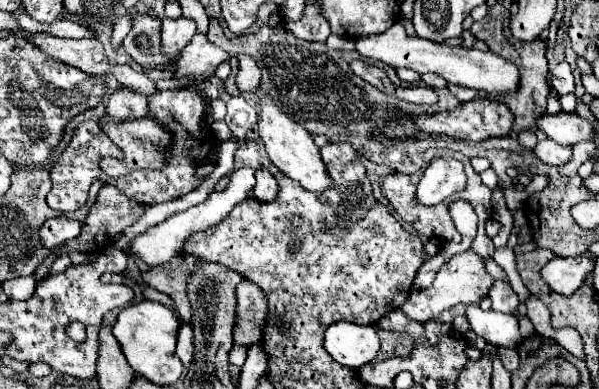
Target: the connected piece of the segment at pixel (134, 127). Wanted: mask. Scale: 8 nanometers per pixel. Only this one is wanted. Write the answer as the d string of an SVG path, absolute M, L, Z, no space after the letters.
M141 117L141 119L125 119L121 123L103 123L103 119L97 119L99 127L103 129L103 133L121 149L123 157L117 159L117 157L105 157L101 159L101 169L109 175L109 177L121 177L121 175L127 175L129 171L135 171L135 169L161 169L163 163L165 163L165 145L169 143L169 133L163 131L163 127L159 127L157 123L153 123L149 117Z

